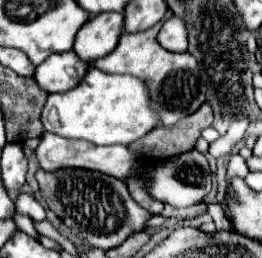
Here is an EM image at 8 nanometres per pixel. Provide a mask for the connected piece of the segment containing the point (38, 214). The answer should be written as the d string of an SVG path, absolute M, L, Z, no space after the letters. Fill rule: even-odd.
M20 194L20 196L18 196L18 200L16 200L16 212L30 216L34 222L46 220L44 208L32 198L32 194Z

